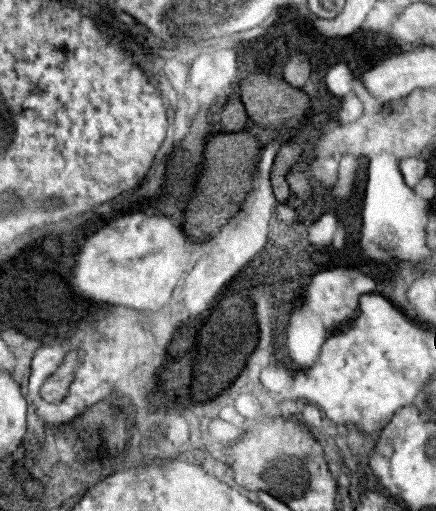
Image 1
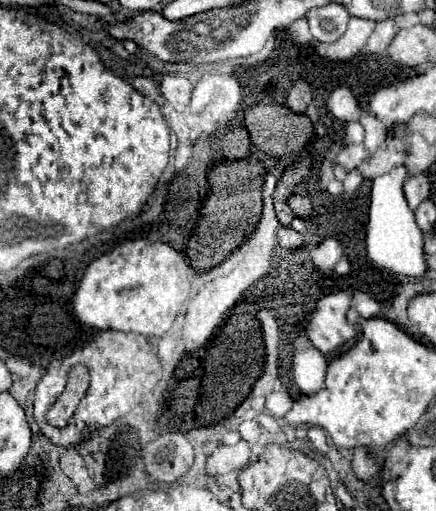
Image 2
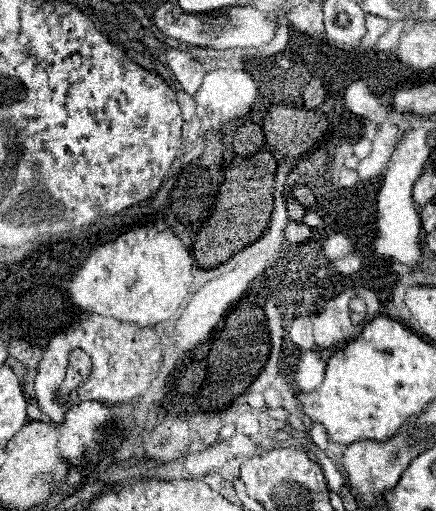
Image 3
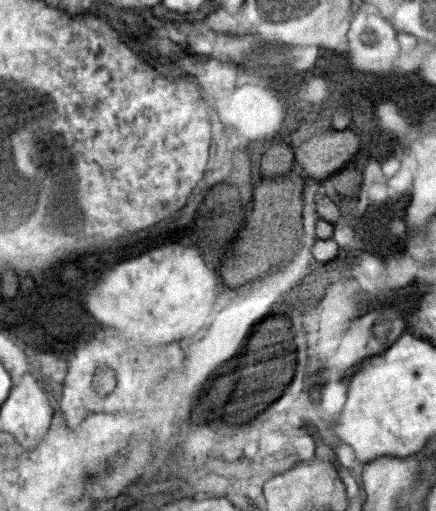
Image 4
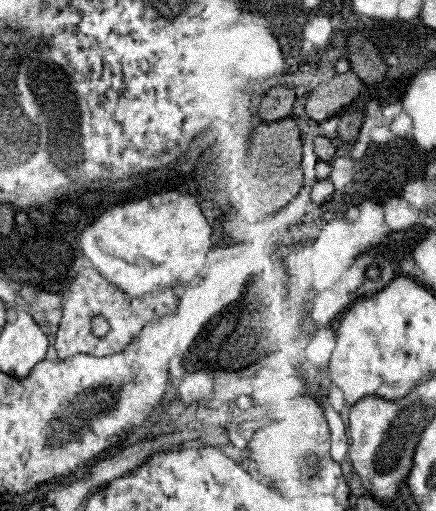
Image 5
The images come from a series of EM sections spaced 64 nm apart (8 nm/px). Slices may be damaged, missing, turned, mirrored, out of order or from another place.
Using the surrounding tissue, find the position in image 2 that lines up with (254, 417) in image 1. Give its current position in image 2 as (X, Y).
(259, 442)

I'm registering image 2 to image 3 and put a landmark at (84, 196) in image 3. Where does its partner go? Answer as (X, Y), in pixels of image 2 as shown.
(75, 211)

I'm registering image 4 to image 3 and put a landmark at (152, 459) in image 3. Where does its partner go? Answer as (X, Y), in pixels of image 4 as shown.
(175, 475)

